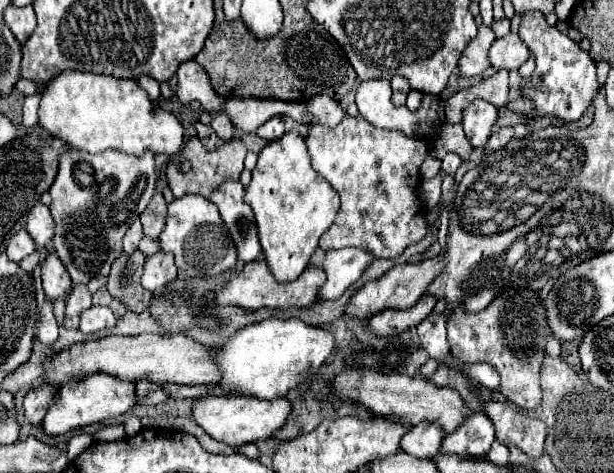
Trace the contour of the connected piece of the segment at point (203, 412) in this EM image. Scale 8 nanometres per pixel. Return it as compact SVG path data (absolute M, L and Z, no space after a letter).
M205 394L193 400L193 420L215 440L225 442L229 446L241 446L247 442L257 442L269 438L277 428L281 428L291 412L291 404L285 398L261 400L255 396L245 394L231 394L231 396L215 396Z

